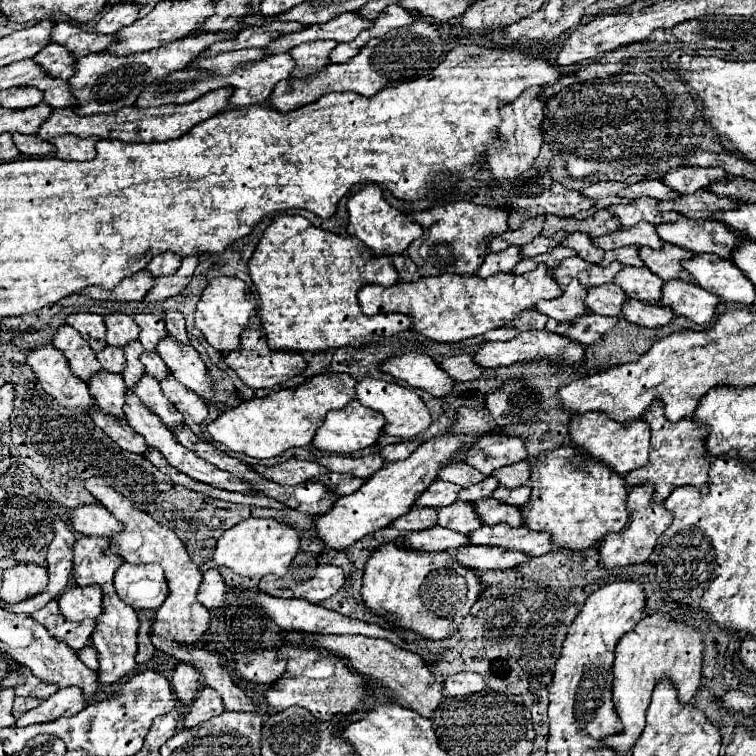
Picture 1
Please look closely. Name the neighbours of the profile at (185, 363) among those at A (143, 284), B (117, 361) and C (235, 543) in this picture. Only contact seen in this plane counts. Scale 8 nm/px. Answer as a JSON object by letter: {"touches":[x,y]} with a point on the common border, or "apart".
{"A":"apart","B":"apart","C":"apart"}

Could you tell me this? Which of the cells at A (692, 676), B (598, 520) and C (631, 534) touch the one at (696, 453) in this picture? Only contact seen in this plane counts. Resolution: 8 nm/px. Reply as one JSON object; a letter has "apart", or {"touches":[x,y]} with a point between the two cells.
{"A":"apart","B":{"touches":[626,482]},"C":{"touches":[653,491]}}

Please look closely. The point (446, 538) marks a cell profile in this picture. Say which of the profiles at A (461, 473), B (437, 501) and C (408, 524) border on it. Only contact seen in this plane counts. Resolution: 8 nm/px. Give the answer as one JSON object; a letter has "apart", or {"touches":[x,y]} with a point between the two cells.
{"A":"apart","B":"apart","C":{"touches":[421,530]}}

